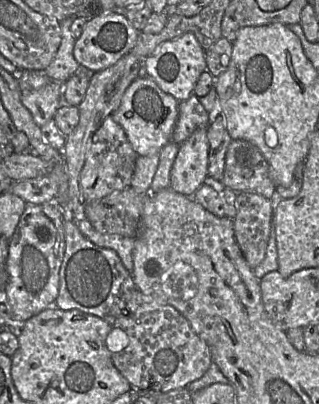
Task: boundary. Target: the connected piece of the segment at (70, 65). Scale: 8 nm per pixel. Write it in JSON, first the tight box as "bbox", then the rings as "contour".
{"bbox":[44,17,83,83],"contour":[[[69,17],[60,22],[61,43],[53,61],[44,70],[45,74],[53,81],[65,83],[78,69],[83,68],[73,55],[76,39],[72,35],[70,27],[74,18],[76,17]]]}

